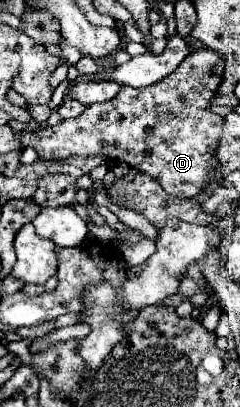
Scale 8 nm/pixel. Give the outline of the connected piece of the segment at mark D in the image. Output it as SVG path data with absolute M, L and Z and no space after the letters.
M202 49L182 61L178 71L162 83L146 89L122 87L116 99L94 103L80 117L62 119L54 127L42 125L38 131L18 137L24 147L34 147L40 159L62 161L70 155L104 155L108 161L126 161L154 177L166 193L190 199L216 173L210 153L222 139L224 119L210 111L210 101L222 83L222 75L222 57L216 51Z

